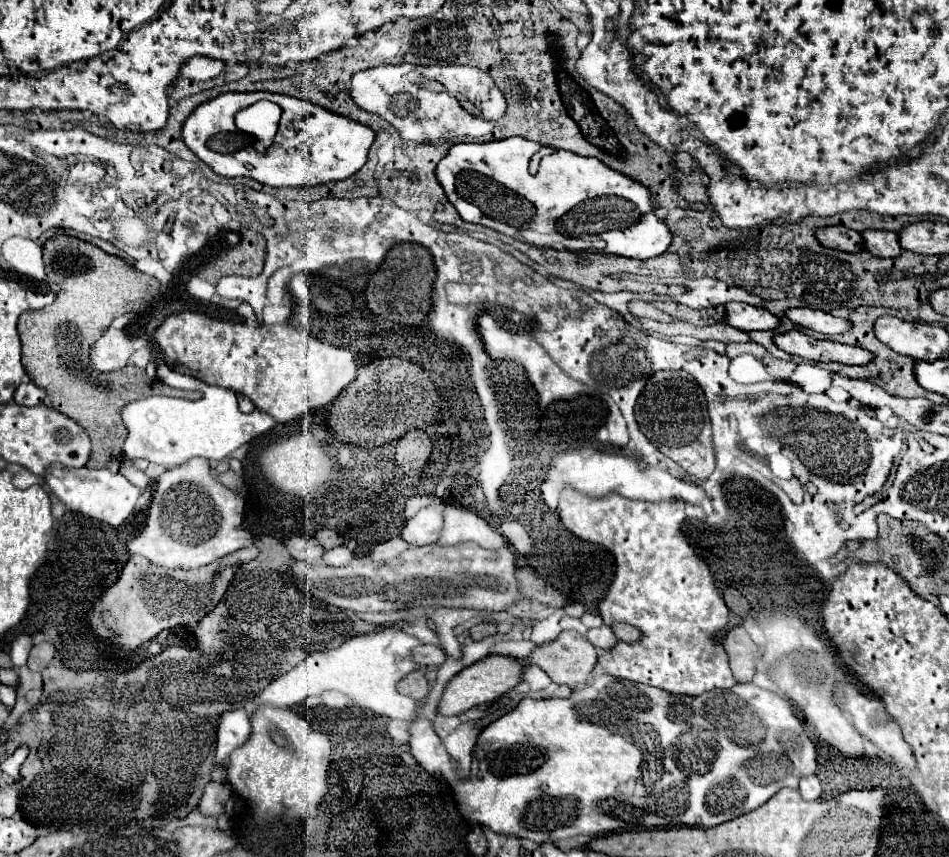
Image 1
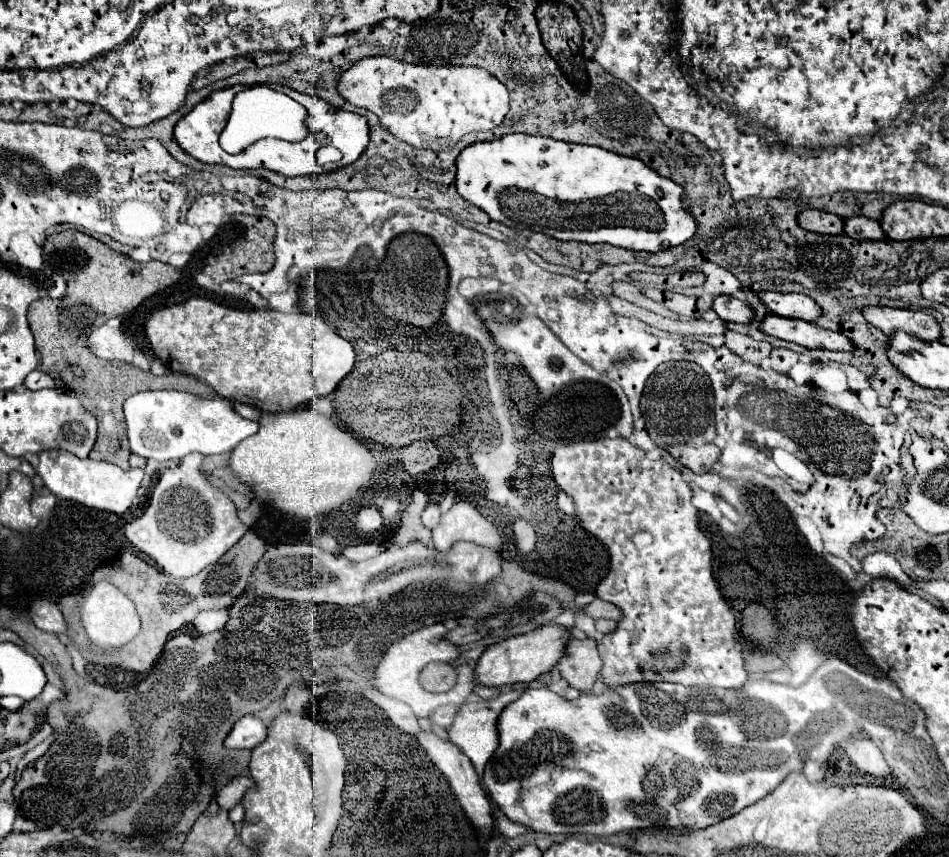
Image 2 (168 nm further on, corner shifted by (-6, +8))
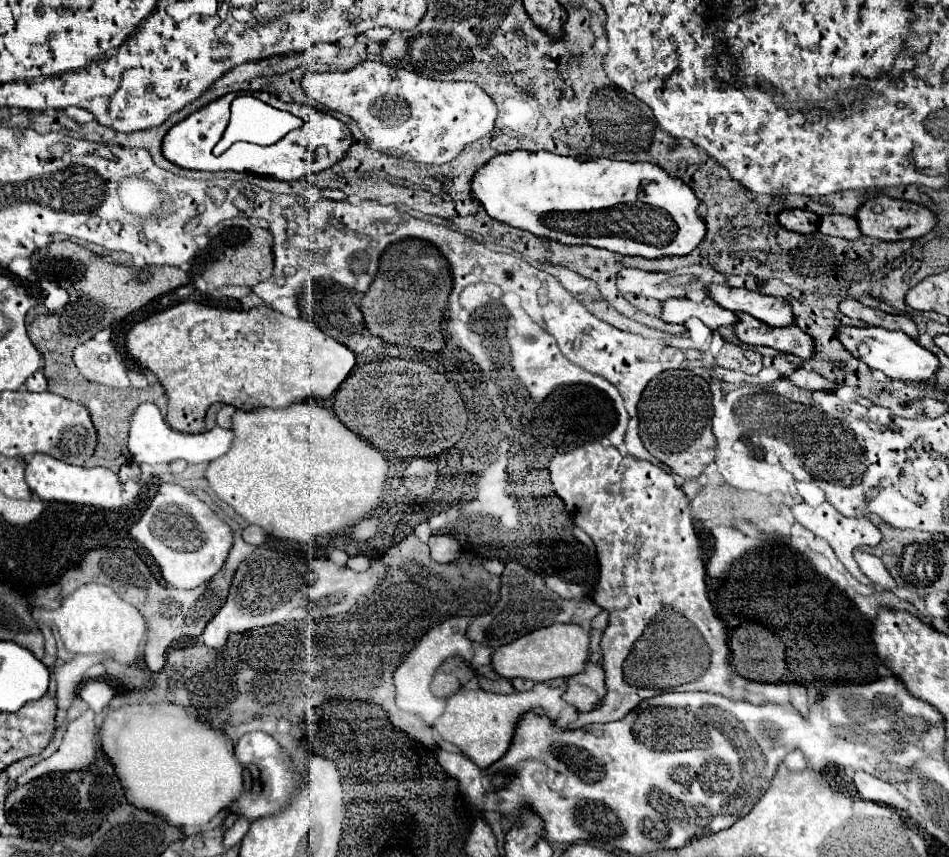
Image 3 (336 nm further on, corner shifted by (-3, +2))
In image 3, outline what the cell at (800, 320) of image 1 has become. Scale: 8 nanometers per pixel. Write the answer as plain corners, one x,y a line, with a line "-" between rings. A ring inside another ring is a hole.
709,285
707,295
721,307
737,313
745,311
753,315
755,319
773,325
773,327
785,327
793,323
793,315
787,301
761,295
747,289
731,289
727,285

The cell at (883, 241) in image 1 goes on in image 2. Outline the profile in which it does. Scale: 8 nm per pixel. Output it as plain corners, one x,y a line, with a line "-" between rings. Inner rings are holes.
852,217
846,219
846,233
858,241
876,241
876,239
884,239
886,233
882,229
882,225
874,219
866,219
866,217

